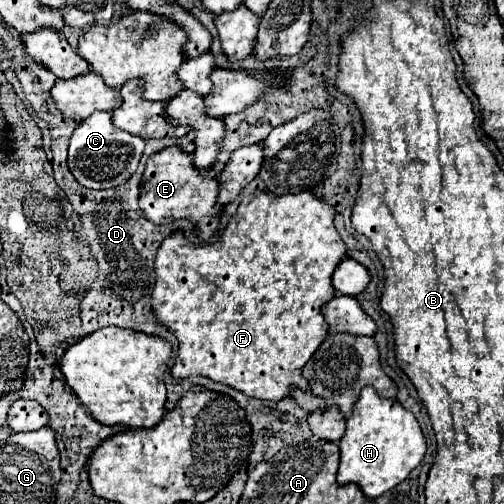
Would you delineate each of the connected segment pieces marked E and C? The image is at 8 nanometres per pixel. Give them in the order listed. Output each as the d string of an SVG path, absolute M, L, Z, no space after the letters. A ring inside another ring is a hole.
M168 146L148 158L140 186L140 208L152 224L170 224L172 220L190 220L202 240L210 240L218 230L220 212L216 210L218 180L202 178L192 164L192 154L186 154L178 146Z
M96 112L82 120L70 136L68 144L68 168L72 176L92 190L106 190L124 184L136 170L140 156L144 152L144 140L128 132L120 132L112 124L110 112Z

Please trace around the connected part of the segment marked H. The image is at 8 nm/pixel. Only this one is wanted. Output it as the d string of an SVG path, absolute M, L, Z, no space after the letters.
M372 386L360 392L352 416L346 420L346 432L338 442L340 468L338 484L358 484L366 498L378 498L400 484L424 458L426 442L412 412L404 410L396 400L376 396Z

